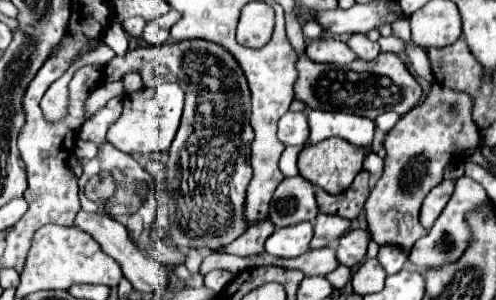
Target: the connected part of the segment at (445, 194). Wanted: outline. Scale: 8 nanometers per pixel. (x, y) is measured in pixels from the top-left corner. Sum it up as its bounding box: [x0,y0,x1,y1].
[420,180,454,230]

